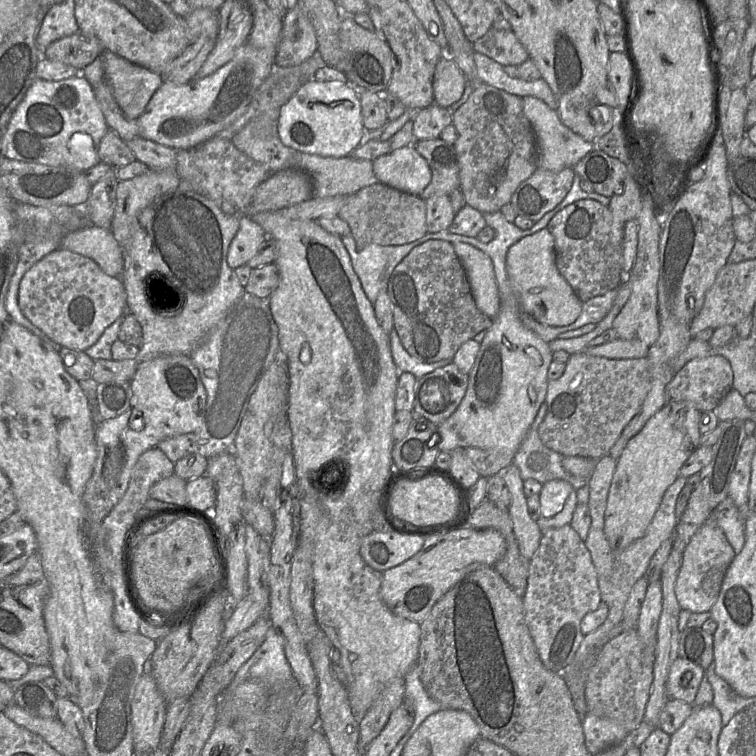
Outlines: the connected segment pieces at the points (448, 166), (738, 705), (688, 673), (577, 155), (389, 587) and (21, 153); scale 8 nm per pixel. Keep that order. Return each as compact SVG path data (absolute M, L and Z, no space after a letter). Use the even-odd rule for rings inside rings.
M440 138L415 140L413 146L427 161L432 173L429 185L419 197L427 200L436 195L450 195L460 189L459 167L455 149Z
M714 661L706 672L713 690L712 705L719 710L723 727L736 713L750 705L750 698L738 695L724 679L716 674Z
M682 657L672 663L668 679L667 693L671 699L693 703L705 670L699 665Z
M525 96L522 97L522 104L523 113L535 134L538 168L552 172L573 168L586 154L595 149L593 142L586 141L566 127L561 122L558 112L542 100L533 96Z
M464 527L427 537L422 549L412 558L383 572L381 598L395 615L421 624L450 588L476 568L494 566L505 551L505 540L494 529Z
M81 75L65 80L35 79L13 112L2 141L5 158L47 166L60 166L86 172L100 162L98 147L108 131L92 87Z

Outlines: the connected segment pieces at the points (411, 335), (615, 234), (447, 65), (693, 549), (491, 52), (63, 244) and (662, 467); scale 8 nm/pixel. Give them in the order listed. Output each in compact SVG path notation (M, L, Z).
M428 240L415 246L394 268L388 281L392 303L393 323L402 346L409 355L424 363L453 360L460 346L479 332L488 330L493 319L476 306L465 270L453 244L444 240Z
M579 200L557 213L548 228L554 237L556 266L581 301L618 289L622 284L624 224L597 201Z
M444 53L438 60L433 76L434 104L448 108L463 95L466 77L455 61Z
M710 517L691 537L683 552L675 584L680 608L691 613L711 611L718 599L726 571L735 556L723 530Z
M491 27L472 44L472 48L504 66L518 66L529 58L527 50L512 30L497 30Z
M91 225L68 233L61 240L59 248L90 258L105 274L121 278L124 270L123 251L111 229Z
M667 401L645 424L643 429L630 439L617 460L612 478L607 507L604 515L604 534L615 551L623 551L633 542L643 537L650 525L667 488L679 477L679 472L691 454L699 447L699 411L687 401Z

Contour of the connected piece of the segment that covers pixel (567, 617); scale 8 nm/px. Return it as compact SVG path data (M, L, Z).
M570 525L542 533L538 550L530 559L527 587L522 597L525 621L541 661L548 670L561 673L574 659L584 638L582 619L597 609L602 601L590 552Z

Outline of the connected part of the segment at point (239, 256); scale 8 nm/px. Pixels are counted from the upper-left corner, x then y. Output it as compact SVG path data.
M250 217L240 220L239 229L233 238L227 253L227 264L235 270L244 266L253 258L259 247L266 241L267 235L263 228Z

